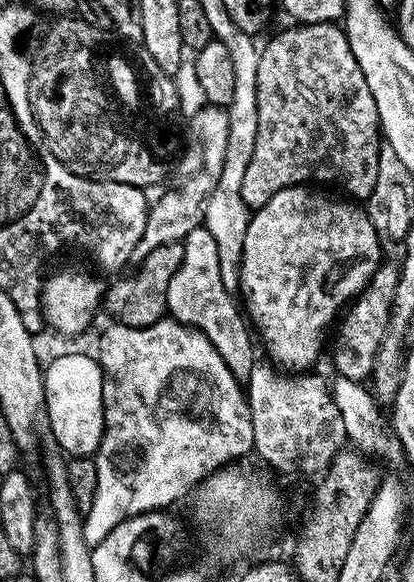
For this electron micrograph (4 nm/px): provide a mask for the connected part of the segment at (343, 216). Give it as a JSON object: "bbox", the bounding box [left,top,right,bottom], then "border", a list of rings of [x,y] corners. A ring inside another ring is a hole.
{"bbox":[238,185,384,372],"border":[[[301,185],[289,186],[280,192],[276,192],[276,196],[272,196],[272,200],[268,200],[268,204],[264,204],[259,210],[255,210],[251,213],[248,232],[244,232],[244,256],[242,257],[242,267],[240,268],[240,276],[238,277],[240,294],[246,297],[246,308],[244,304],[244,310],[260,342],[260,337],[262,337],[262,342],[266,345],[267,352],[270,353],[271,360],[269,359],[269,361],[273,363],[275,367],[283,366],[283,368],[286,369],[283,371],[286,372],[309,371],[306,369],[322,354],[322,341],[326,338],[326,329],[328,329],[330,325],[331,329],[331,327],[335,325],[339,315],[354,302],[359,294],[375,281],[374,273],[377,272],[378,265],[384,262],[382,245],[376,236],[376,228],[372,228],[372,220],[368,220],[365,209],[350,200],[341,202],[338,198],[329,198],[328,195],[321,194],[318,190],[321,189],[307,188],[305,185]]]}

